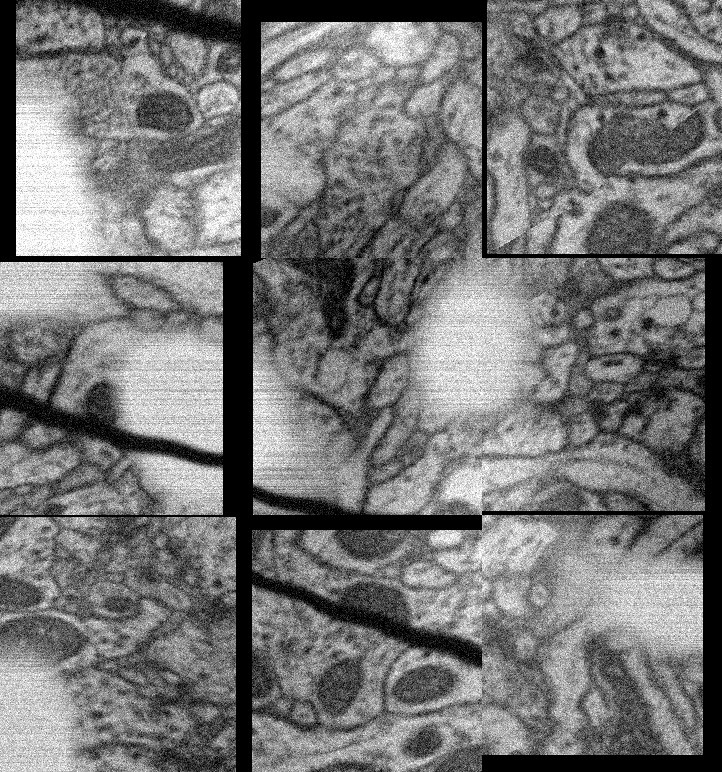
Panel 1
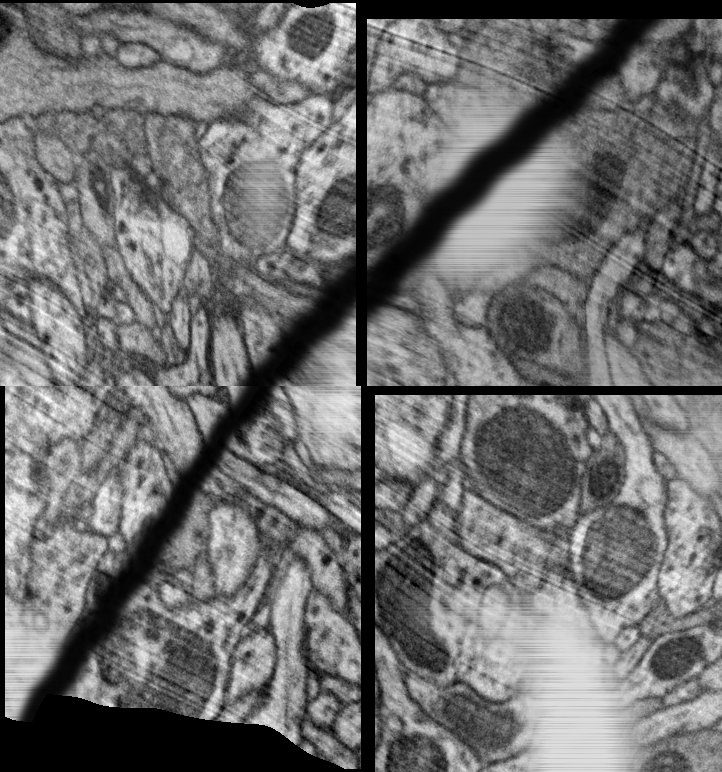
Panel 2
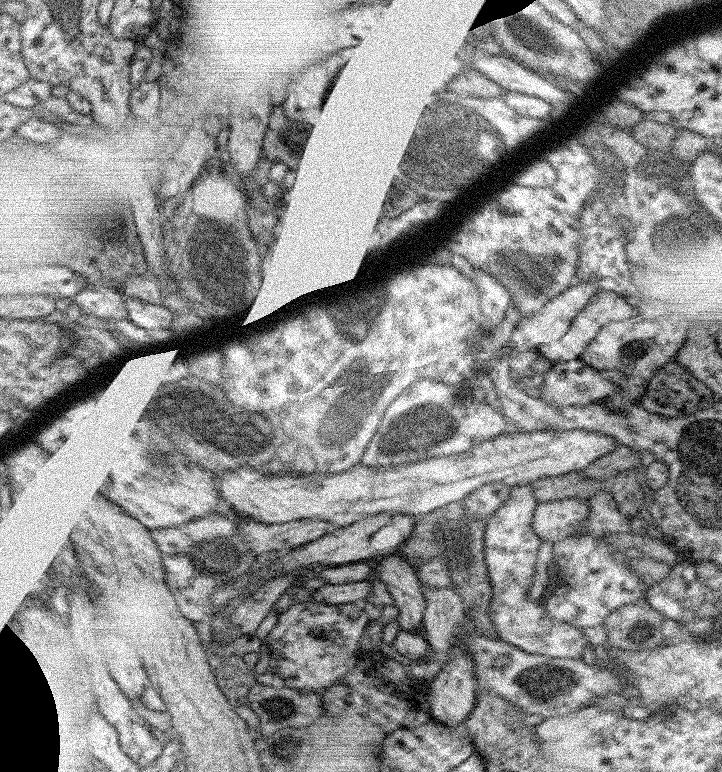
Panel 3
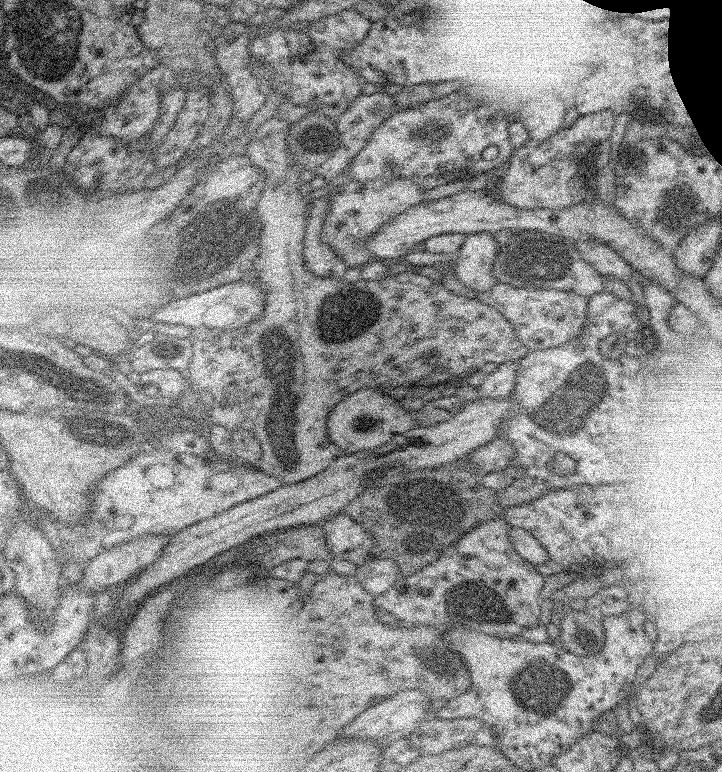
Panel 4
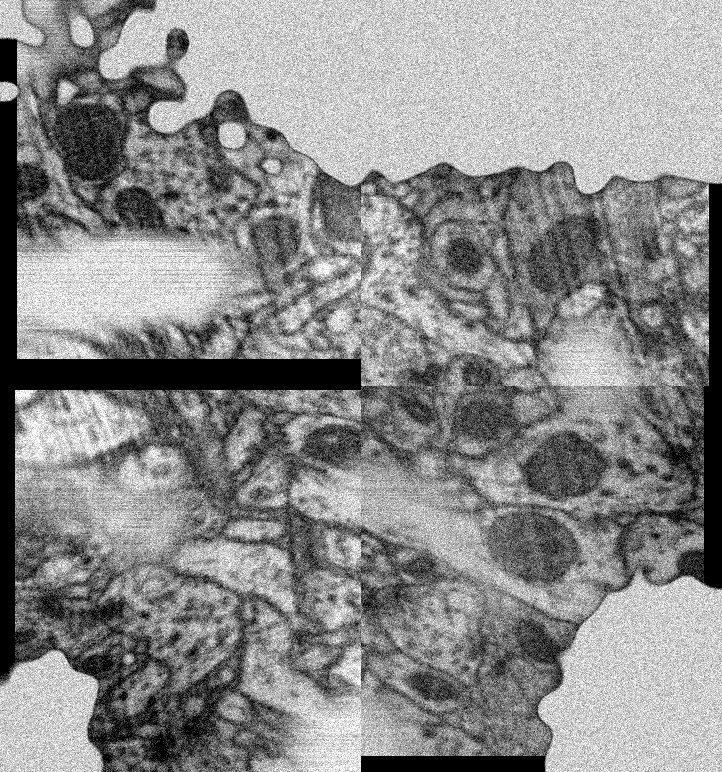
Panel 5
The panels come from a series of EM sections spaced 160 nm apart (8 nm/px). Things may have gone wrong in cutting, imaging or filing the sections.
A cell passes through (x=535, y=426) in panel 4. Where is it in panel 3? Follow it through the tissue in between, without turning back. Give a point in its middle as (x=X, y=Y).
(x=643, y=334)

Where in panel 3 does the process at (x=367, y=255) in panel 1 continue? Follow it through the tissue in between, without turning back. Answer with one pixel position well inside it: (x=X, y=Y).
(x=411, y=759)

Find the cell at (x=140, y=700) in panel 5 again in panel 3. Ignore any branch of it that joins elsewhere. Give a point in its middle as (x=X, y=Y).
(x=511, y=542)

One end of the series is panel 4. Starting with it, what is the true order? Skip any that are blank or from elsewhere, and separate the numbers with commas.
4, 1, 3, 2, 5

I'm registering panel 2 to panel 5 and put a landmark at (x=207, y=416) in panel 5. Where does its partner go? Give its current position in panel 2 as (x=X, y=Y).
(x=297, y=533)

